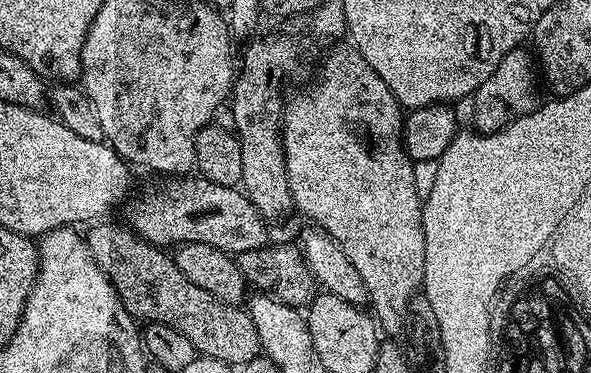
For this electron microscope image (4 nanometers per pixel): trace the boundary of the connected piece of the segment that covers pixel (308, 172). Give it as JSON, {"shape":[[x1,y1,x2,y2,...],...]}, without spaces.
{"shape":[[355,48,349,50,333,50,325,58,321,66,321,75,317,83,306,92,302,98,297,98,293,103,286,105,283,110,283,121,281,124,281,146,285,150,285,167,287,168,287,180,291,184,291,196,293,205,299,211,302,210,310,218,314,227,320,228,329,234,343,248,347,260,359,272,359,276,365,285,365,293,371,303,372,313,379,323,380,329,385,330,386,335,397,336,401,329,407,326,407,319,411,314,411,303,418,297,425,280,425,237,423,236,423,220,421,219,422,198,417,194,415,188,415,172,413,171,414,161,409,157,403,145,403,107,397,101,397,97,383,84,379,72,363,60,363,56]]}

